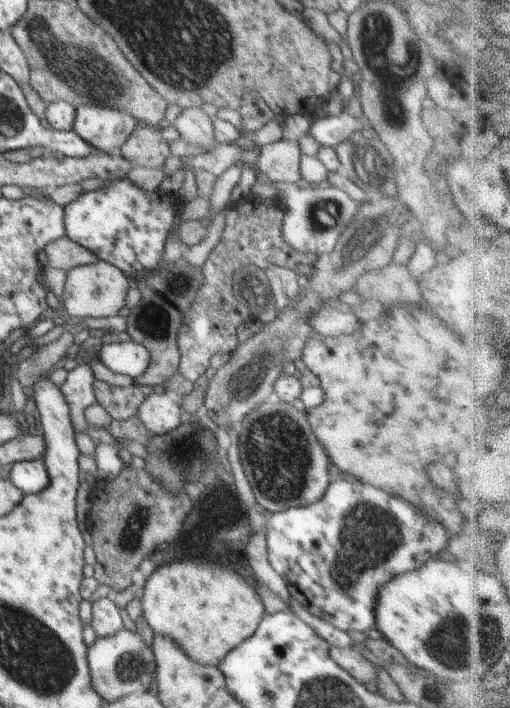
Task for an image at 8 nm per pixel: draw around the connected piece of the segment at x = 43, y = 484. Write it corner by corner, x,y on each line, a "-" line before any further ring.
43,459
16,462
10,468
9,479
24,495
36,494
44,490
50,482

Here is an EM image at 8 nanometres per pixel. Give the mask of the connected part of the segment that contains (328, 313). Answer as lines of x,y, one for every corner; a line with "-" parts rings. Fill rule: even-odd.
324,306
319,312
311,315
308,321
314,329
314,334
324,337
355,334
362,324
348,308
332,308

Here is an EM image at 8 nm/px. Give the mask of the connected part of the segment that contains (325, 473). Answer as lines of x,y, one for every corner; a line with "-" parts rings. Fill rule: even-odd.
274,399
273,402
261,404
248,413
238,428
240,460
250,488
258,504
261,504
265,511
275,513
287,508
312,504
324,496
331,483
328,469
331,461
311,428
307,412
300,412
292,403

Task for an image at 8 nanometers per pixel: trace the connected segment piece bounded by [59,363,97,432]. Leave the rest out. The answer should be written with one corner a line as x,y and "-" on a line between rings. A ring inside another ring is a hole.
82,363
69,371
67,380
59,388
70,408
70,420
72,421
72,427
75,432
86,432
88,430
89,424
86,422
84,409
97,402
92,386
94,380
94,372
90,364

